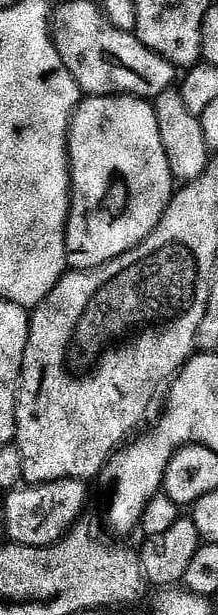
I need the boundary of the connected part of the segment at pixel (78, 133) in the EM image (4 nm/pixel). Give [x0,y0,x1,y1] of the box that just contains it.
[70,97,176,195]

